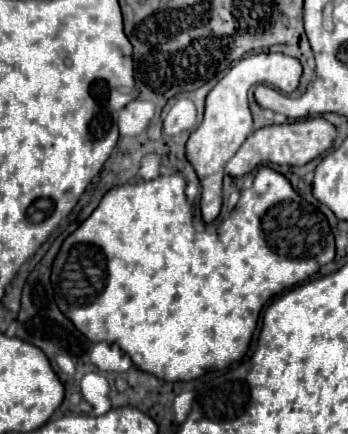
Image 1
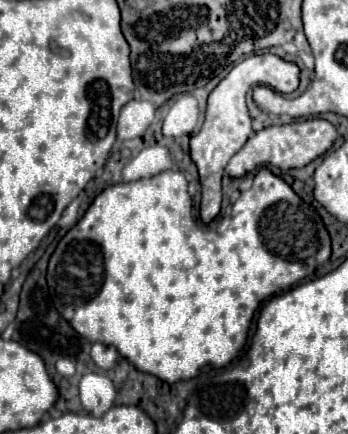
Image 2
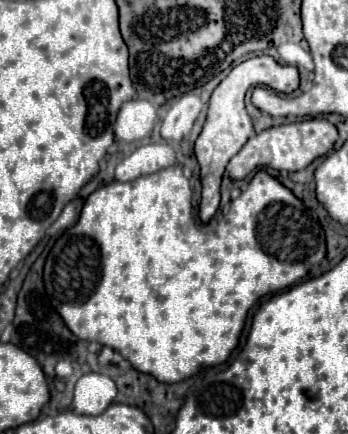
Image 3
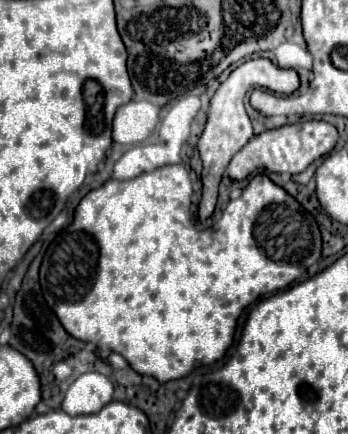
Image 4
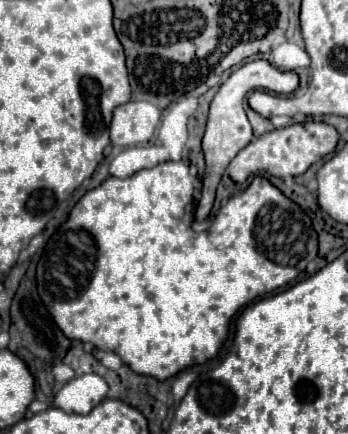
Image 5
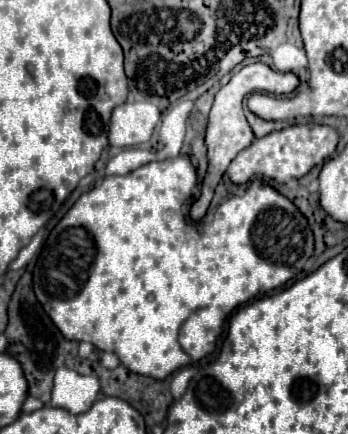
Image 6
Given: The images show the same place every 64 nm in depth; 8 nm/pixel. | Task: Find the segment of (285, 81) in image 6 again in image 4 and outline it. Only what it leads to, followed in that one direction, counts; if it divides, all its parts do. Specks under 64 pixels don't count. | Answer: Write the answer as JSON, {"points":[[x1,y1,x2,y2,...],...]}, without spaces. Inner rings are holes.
{"points":[[254,58,254,60,246,60,236,70,232,70,230,76,218,86,218,90,214,92,214,96,210,100,206,128,204,128,204,132,202,132,200,140,198,140,200,160,204,162,204,170,202,170,204,192,202,192,202,200,200,200,200,206,198,206,198,220,200,222,206,222,214,212,216,198,218,198,218,186,220,186,220,180,222,180,222,174,224,174,228,162,232,160,232,156,238,150,244,148,244,144,254,134,252,122,250,122,246,110,242,108,242,102,244,102,244,94,250,88,256,88,256,86,258,88,268,88,268,90,278,92,278,94,292,94,294,90,298,90,300,82,298,82,296,70,280,68,268,58]]}

